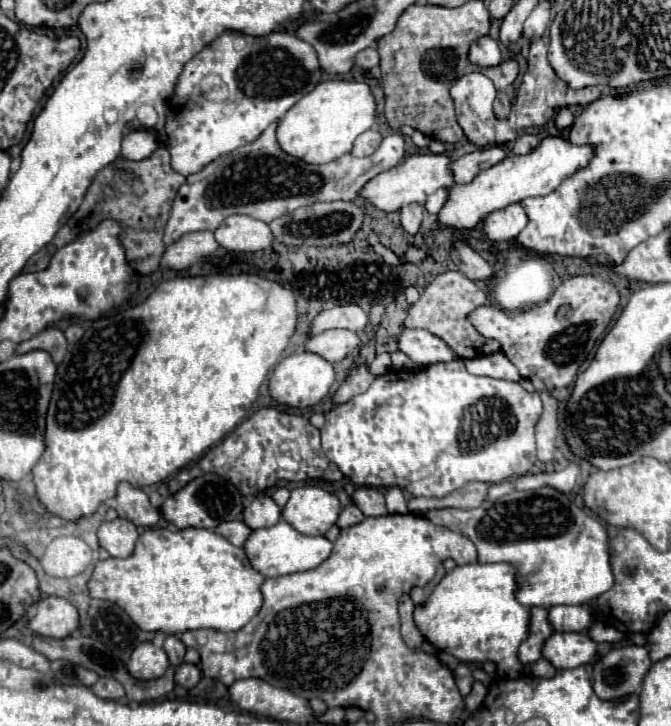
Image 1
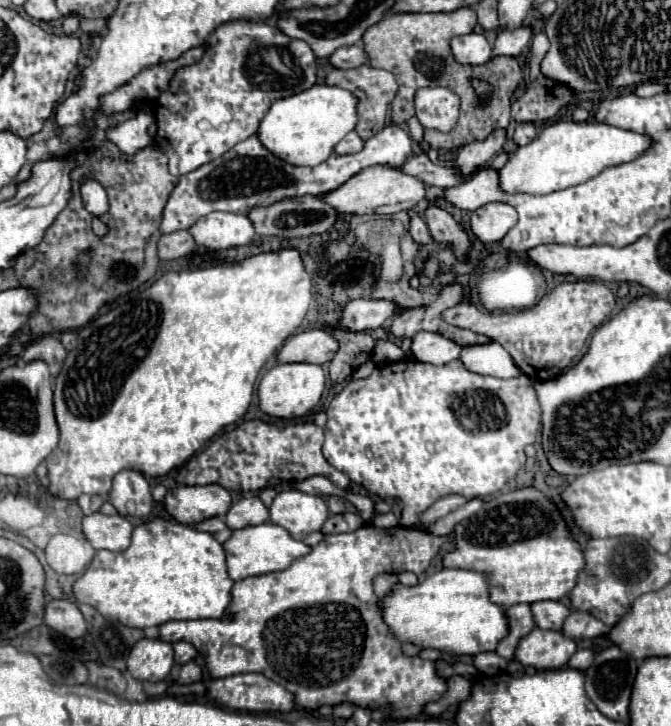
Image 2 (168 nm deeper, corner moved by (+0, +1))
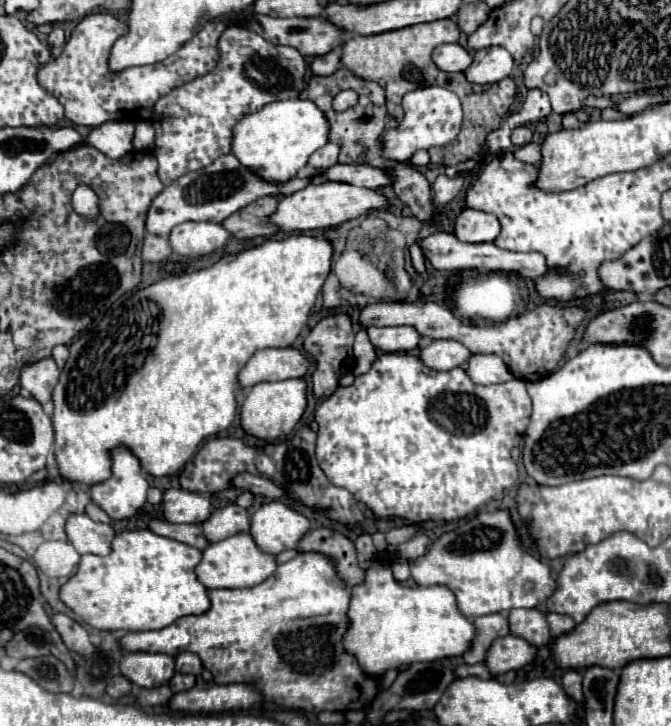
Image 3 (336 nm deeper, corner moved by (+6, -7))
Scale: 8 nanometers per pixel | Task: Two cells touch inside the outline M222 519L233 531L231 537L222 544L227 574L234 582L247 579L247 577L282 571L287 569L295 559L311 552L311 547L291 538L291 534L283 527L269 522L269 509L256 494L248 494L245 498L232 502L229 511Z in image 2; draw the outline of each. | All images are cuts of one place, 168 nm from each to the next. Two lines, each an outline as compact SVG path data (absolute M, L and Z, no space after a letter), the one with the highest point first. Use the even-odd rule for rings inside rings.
M248 494L232 502L229 511L222 517L232 531L269 522L269 509L258 495Z
M271 522L236 529L231 537L222 544L225 551L227 574L234 582L247 579L247 577L256 577L257 575L265 575L266 573L287 569L295 559L310 553L312 549L302 543L302 541L296 541L296 539L291 538L291 534L283 527L274 525Z

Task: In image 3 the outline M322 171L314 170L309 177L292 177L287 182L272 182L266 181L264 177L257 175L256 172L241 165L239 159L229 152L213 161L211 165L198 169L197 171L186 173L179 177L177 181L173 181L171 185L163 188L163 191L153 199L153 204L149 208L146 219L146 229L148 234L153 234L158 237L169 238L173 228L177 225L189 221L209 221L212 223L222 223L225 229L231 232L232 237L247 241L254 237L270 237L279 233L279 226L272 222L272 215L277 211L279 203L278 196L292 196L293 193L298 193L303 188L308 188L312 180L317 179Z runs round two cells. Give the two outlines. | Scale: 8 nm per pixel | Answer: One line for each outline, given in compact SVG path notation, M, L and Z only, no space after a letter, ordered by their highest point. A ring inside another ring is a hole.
M229 152L213 161L211 165L186 173L173 181L171 185L163 188L163 191L153 199L146 219L148 234L158 237L169 238L173 228L189 221L209 221L222 223L237 211L244 209L247 205L266 196L292 196L303 188L308 188L312 180L317 179L322 171L314 170L309 177L292 177L287 182L266 181L264 177L241 165L239 159Z
M266 196L252 202L244 209L233 213L222 222L232 237L247 241L254 237L270 237L279 233L279 226L272 222L272 215L277 211L278 196Z

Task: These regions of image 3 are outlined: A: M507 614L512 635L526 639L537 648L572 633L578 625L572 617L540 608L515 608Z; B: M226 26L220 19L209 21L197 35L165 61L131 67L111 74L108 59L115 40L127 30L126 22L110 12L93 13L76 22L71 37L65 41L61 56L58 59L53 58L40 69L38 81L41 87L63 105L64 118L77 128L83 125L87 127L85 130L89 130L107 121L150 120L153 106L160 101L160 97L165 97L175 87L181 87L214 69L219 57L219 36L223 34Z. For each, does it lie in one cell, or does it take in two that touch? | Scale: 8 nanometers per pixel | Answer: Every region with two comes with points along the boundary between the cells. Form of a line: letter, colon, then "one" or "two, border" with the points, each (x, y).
A: two, border (546, 611), (545, 616), (552, 639)
B: one

